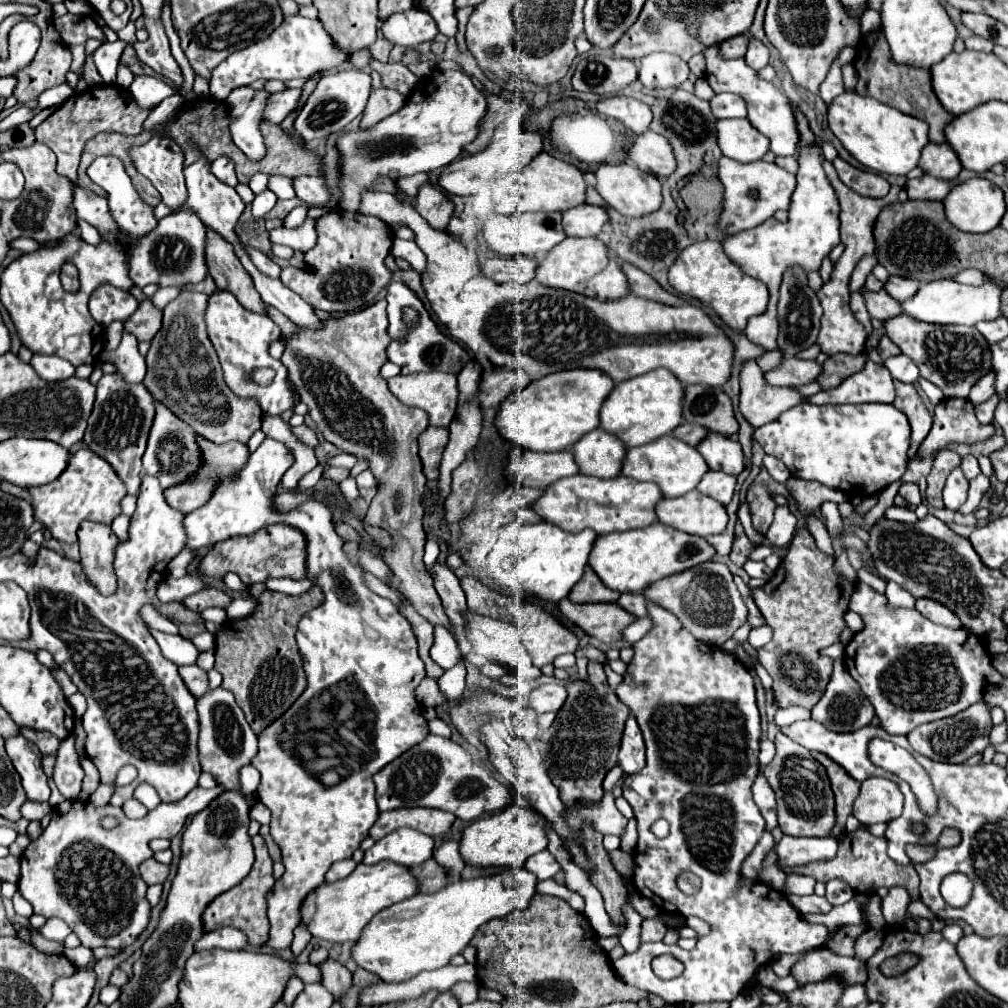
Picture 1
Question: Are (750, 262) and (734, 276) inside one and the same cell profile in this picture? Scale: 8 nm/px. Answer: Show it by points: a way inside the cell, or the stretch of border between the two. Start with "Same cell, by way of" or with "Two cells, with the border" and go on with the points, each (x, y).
Two cells, with the border (722, 241), (722, 249), (729, 255), (730, 261), (738, 264), (745, 274), (757, 278), (757, 280), (767, 285), (769, 299)

